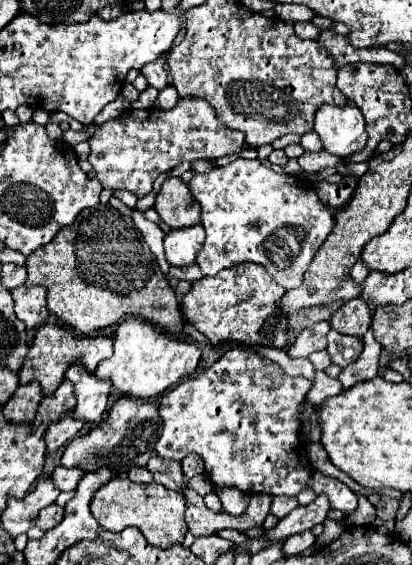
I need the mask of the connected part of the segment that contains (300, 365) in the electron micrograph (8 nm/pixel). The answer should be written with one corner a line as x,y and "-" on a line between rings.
247,347
247,349
263,353
267,359
275,361
289,375
303,375
311,383
315,381
315,367
309,359
293,359
293,357
287,355
287,351
277,351
277,349
271,349
271,347
261,347
261,349
259,347

